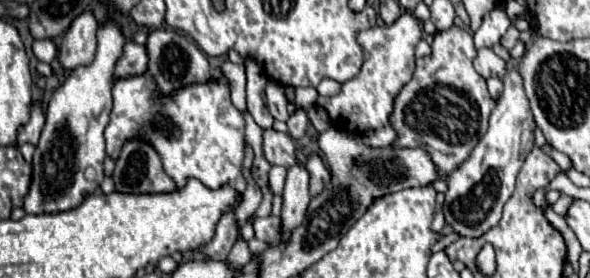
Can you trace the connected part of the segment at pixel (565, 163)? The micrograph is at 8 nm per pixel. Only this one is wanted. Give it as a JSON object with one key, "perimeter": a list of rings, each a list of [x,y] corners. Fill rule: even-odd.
{"perimeter":[[[547,143],[543,150],[560,166],[562,171],[568,171],[573,168],[570,159],[565,154],[558,152],[550,144]]]}

